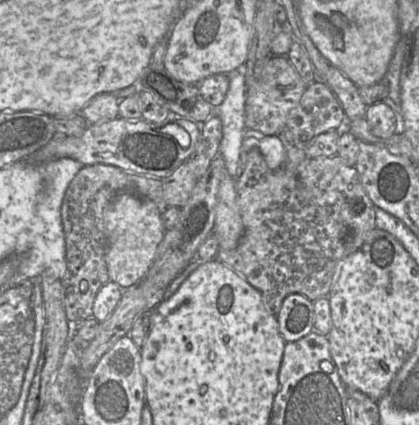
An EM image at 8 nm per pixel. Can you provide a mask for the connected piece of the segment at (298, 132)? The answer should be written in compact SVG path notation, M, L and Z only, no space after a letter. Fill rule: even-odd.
M323 82L307 85L299 103L289 114L283 131L278 135L290 145L306 149L304 142L330 130L348 129L341 104Z

